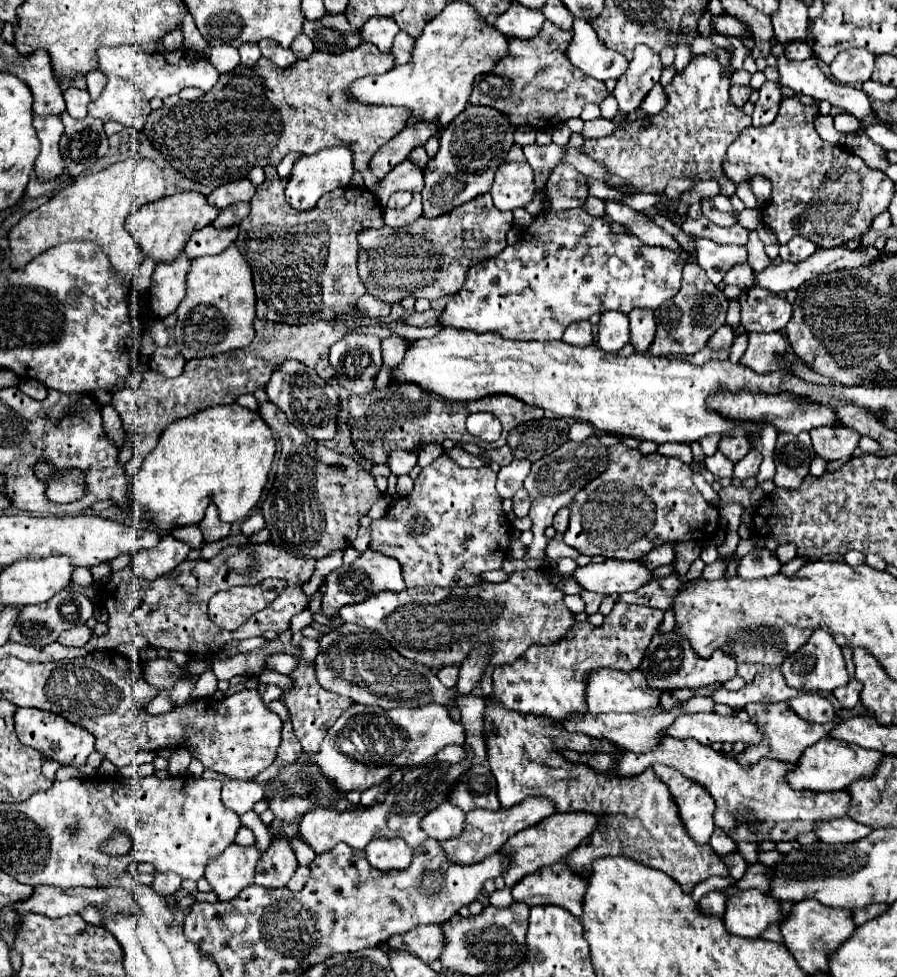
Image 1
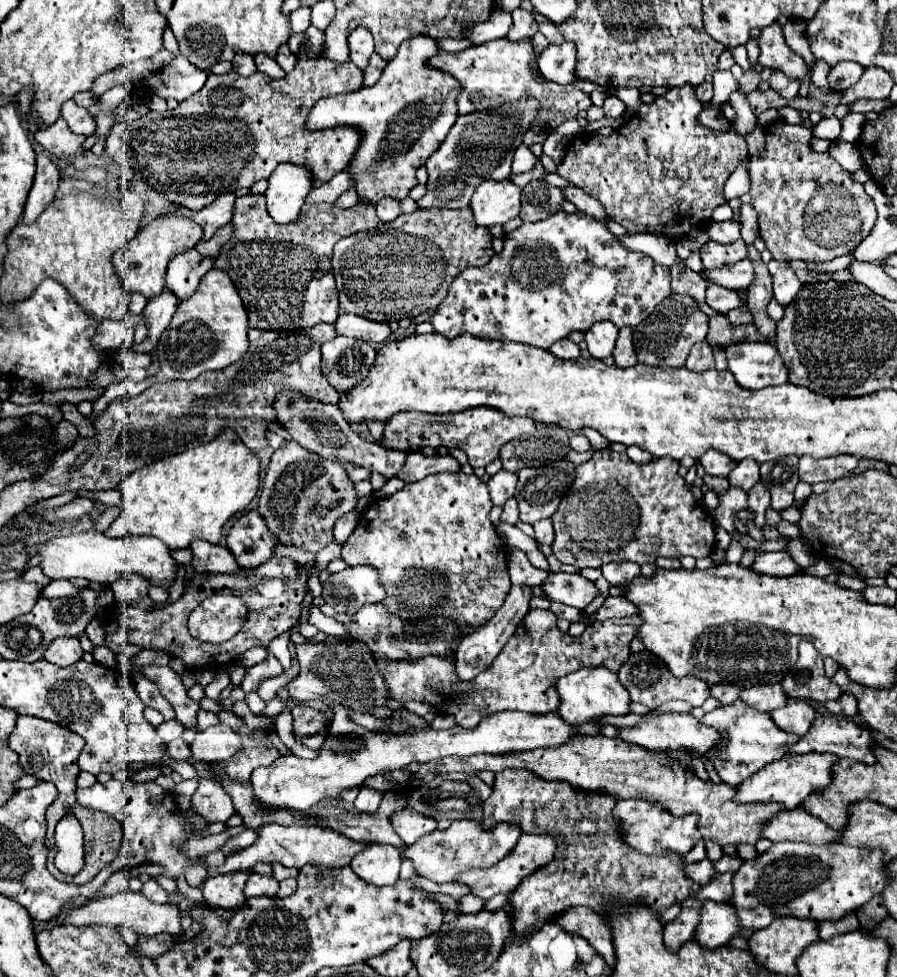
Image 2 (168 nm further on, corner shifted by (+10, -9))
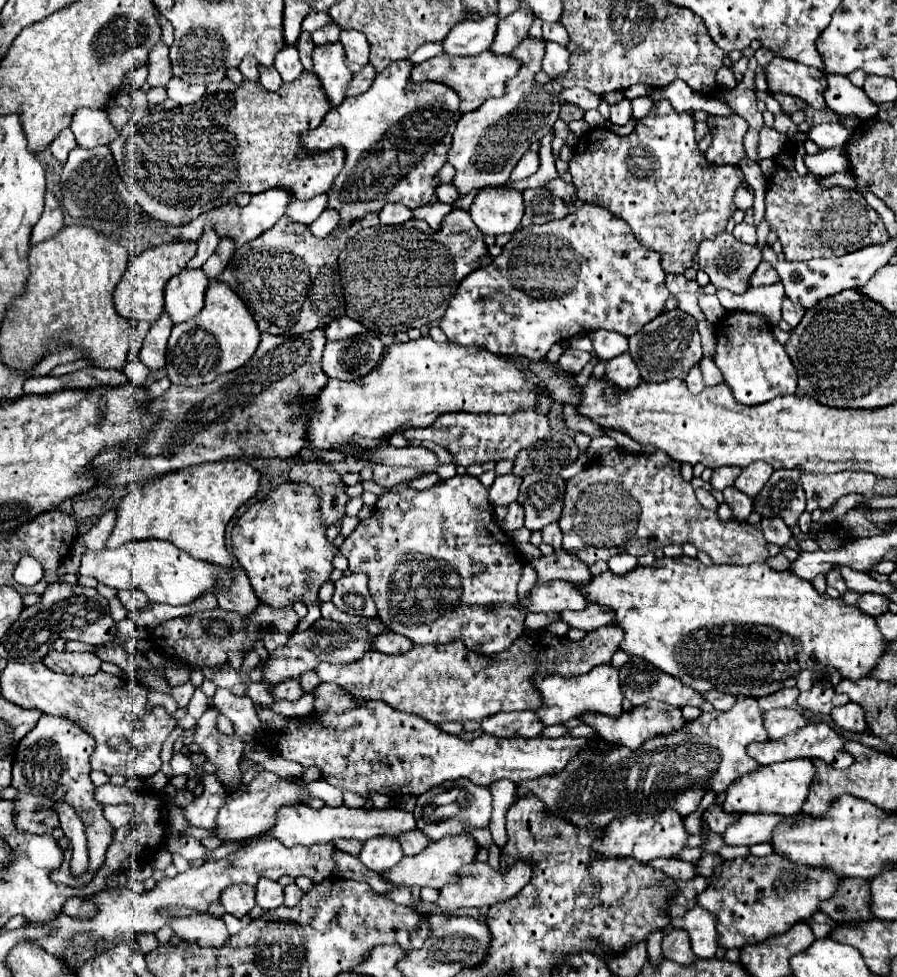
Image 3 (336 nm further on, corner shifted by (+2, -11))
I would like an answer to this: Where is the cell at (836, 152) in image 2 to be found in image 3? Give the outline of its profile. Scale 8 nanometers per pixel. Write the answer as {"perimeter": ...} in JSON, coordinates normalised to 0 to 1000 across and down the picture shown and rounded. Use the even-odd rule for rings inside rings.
{"perimeter":[[[925,151],[907,160],[896,160],[896,166],[907,180],[925,180],[945,174],[945,164],[939,151]]]}

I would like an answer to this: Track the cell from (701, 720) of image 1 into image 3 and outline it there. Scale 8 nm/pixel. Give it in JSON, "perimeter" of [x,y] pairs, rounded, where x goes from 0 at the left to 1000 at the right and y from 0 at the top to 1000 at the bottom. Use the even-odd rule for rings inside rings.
{"perimeter":[[[720,719],[720,721],[713,721],[713,723],[707,723],[705,727],[700,729],[693,729],[693,733],[689,735],[680,735],[680,733],[667,733],[667,731],[653,731],[653,733],[647,733],[647,737],[656,743],[660,743],[667,753],[671,757],[678,757],[680,762],[689,762],[689,764],[698,764],[698,766],[711,766],[716,759],[720,759],[722,755],[727,753],[734,753],[734,751],[745,751],[745,749],[751,749],[756,745],[760,745],[765,741],[765,737],[760,735],[758,727],[756,725],[747,725],[747,721],[734,721],[734,719]]]}

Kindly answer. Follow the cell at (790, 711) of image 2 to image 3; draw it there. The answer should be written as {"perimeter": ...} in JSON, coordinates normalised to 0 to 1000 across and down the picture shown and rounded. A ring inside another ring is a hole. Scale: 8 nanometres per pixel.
{"perimeter":[[[863,725],[858,729],[852,729],[849,735],[858,757],[870,757],[876,751],[887,749],[901,741],[901,737],[885,725]]]}

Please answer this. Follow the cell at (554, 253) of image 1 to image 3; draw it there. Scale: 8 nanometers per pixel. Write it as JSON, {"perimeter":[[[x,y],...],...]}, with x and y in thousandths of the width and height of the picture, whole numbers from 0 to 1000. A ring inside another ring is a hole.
{"perimeter":[[[651,209],[627,225],[575,235],[548,270],[535,274],[535,278],[526,278],[511,291],[488,334],[502,350],[513,354],[535,354],[555,364],[580,362],[600,371],[609,366],[618,352],[642,342],[656,342],[667,336],[687,338],[696,344],[711,340],[718,332],[738,321],[740,309],[747,305],[740,282],[736,260],[718,254],[693,223],[687,223],[676,213]]]}

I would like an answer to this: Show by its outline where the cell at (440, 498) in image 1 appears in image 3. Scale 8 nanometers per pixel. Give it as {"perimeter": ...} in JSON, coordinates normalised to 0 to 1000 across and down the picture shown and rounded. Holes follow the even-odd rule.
{"perimeter":[[[522,485],[506,487],[502,491],[495,491],[495,493],[486,495],[484,499],[477,499],[477,502],[470,502],[470,504],[462,502],[462,499],[450,499],[450,502],[444,502],[444,504],[430,502],[428,506],[421,508],[417,526],[410,532],[404,532],[399,536],[399,540],[379,559],[379,565],[388,571],[390,585],[406,585],[406,588],[410,588],[410,602],[412,602],[412,608],[417,610],[417,618],[421,622],[424,637],[433,645],[437,645],[437,647],[441,647],[446,651],[457,653],[462,659],[499,659],[504,655],[515,655],[522,665],[526,665],[531,669],[546,671],[546,669],[555,669],[555,667],[564,665],[584,647],[584,633],[586,633],[586,628],[575,624],[575,618],[577,618],[577,602],[575,600],[577,600],[577,594],[582,590],[582,575],[580,575],[580,569],[575,567],[569,551],[564,547],[560,547],[560,542],[551,534],[548,518],[544,514],[544,499],[533,489],[528,489],[528,487],[522,487]],[[544,620],[551,620],[551,624],[544,626],[542,624]]]}

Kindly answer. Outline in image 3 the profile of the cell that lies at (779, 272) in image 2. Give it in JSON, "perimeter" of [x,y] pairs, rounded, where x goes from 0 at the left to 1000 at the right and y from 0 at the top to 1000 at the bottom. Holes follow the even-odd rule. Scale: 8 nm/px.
{"perimeter":[[[874,305],[874,311],[872,311],[872,328],[876,328],[881,332],[881,336],[887,336],[892,332],[894,323],[896,323],[896,315],[892,315],[892,311],[885,311],[878,305]]]}

